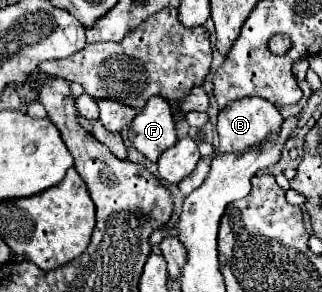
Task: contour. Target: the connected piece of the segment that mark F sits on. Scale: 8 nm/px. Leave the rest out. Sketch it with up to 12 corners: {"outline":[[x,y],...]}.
{"outline":[[150,98],[128,140],[150,162],[178,140],[164,98]]}

